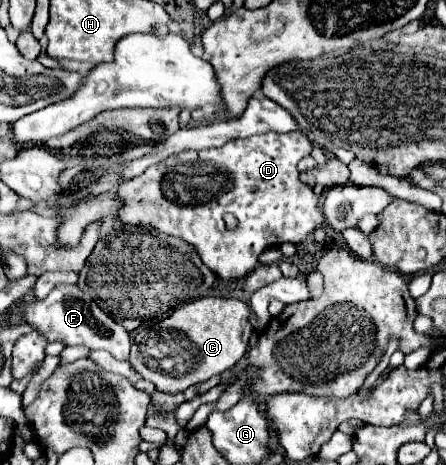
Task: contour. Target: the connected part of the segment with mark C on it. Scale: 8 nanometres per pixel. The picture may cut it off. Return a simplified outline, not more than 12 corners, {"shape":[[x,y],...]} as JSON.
{"shape":[[197,298],[131,346],[163,392],[233,368],[249,306]]}

